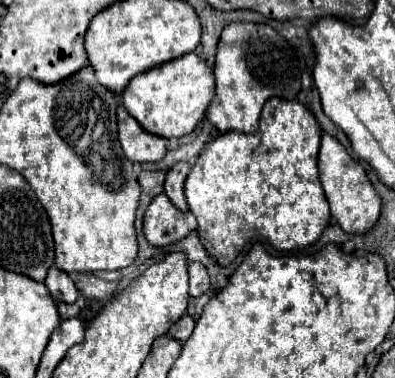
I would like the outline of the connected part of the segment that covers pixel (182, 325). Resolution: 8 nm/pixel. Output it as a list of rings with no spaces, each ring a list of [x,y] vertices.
[[[184,315],[182,319],[178,319],[170,329],[168,329],[168,337],[176,339],[176,341],[188,341],[188,337],[192,335],[192,329],[194,329],[194,319],[190,315]]]

